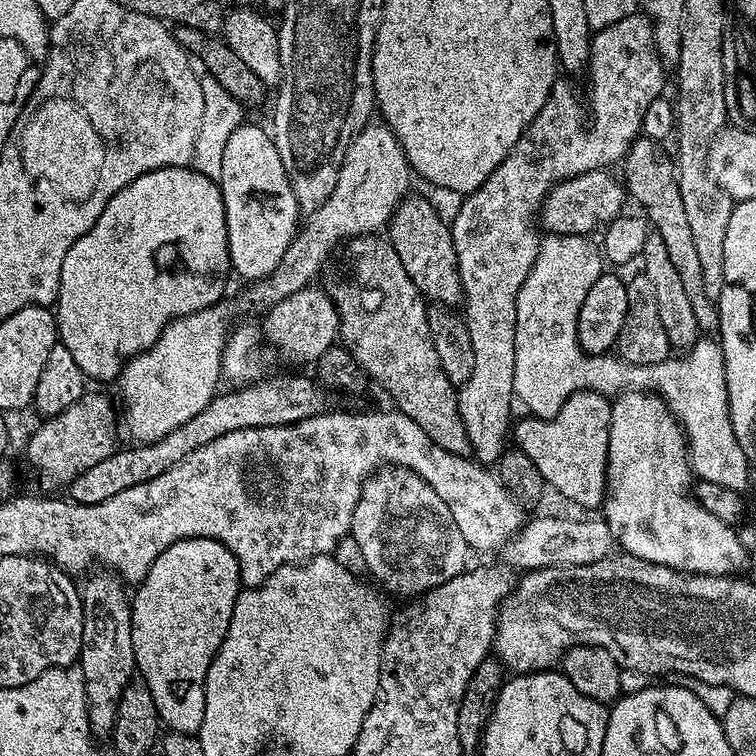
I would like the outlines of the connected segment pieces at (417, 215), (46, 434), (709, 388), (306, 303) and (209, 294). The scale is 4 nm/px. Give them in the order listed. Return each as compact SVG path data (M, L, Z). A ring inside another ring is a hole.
M409 194L400 201L392 215L392 222L386 229L387 239L391 240L406 274L414 282L419 292L424 293L429 301L456 306L461 303L464 287L458 274L458 258L452 241L452 229L447 219L436 213L436 208L428 200Z
M89 391L74 406L66 406L62 414L47 417L43 421L41 428L36 428L32 432L32 437L28 440L28 464L36 471L36 476L40 479L40 484L44 488L60 488L72 483L72 480L82 474L82 470L90 470L90 466L95 466L97 462L102 462L112 452L117 451L116 428L118 432L118 412L112 409L112 404L104 396Z
M545 235L540 242L540 253L536 265L530 270L526 282L522 282L522 290L516 299L516 329L514 330L514 396L529 408L536 418L551 418L570 398L572 392L581 388L589 388L605 394L619 394L631 385L636 390L655 390L668 403L668 409L680 421L685 436L688 437L688 458L692 461L693 473L700 480L729 488L731 492L740 492L736 484L740 484L740 451L744 449L734 434L734 426L730 418L728 405L728 387L726 386L726 366L724 352L720 349L719 339L704 334L694 345L696 357L693 360L675 360L669 358L661 364L651 364L645 368L621 360L619 355L605 354L590 356L582 350L578 342L578 310L582 310L582 302L586 293L602 274L602 252L591 244L588 236L553 236Z
M309 286L290 294L290 298L282 298L282 302L267 309L265 316L268 317L262 323L262 332L267 343L296 364L304 364L307 360L308 363L315 362L337 343L340 334L338 310L320 286Z
M191 166L183 168L159 168L153 172L142 174L142 178L134 178L110 202L106 202L106 210L98 214L98 222L66 250L66 258L62 258L62 274L60 275L60 289L54 301L54 315L56 317L56 331L59 343L70 350L74 362L84 371L85 377L92 380L115 381L120 375L120 369L125 363L140 352L146 351L162 334L166 325L177 320L180 316L189 316L195 312L202 311L203 308L211 308L213 304L221 303L224 292L224 283L230 277L230 261L228 258L228 235L226 234L226 214L224 213L224 203L220 193L220 185L217 181L206 178L201 172L197 172Z

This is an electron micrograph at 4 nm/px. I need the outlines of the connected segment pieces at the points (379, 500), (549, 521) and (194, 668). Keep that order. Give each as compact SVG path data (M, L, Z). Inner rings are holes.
M385 466L369 476L360 491L358 506L354 506L350 535L362 549L370 576L381 580L390 591L400 596L412 596L408 598L419 597L445 584L459 572L465 571L470 564L468 543L466 538L462 538L462 530L458 530L458 522L454 522L454 514L450 514L450 506L438 498L438 490L434 490L434 486L430 486L409 468Z
M540 516L537 520L529 519L509 538L508 543L502 549L502 555L509 560L505 561L518 570L593 564L599 560L607 560L609 556L613 555L613 552L614 537L610 526L603 518L596 518L596 520L567 520L564 516Z
M190 538L182 542L174 542L162 554L158 554L154 566L150 566L146 578L140 581L138 587L135 589L134 595L131 597L132 641L134 642L136 666L139 675L143 679L144 685L147 686L150 690L150 694L154 698L154 706L158 710L161 721L173 732L199 733L200 727L202 726L202 718L204 717L204 679L208 673L210 662L216 656L217 650L222 646L222 642L226 638L226 630L230 626L230 618L234 614L234 602L238 598L238 594L241 590L240 567L236 561L236 555L220 540Z

